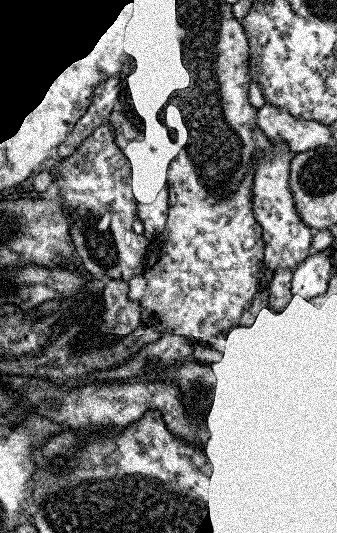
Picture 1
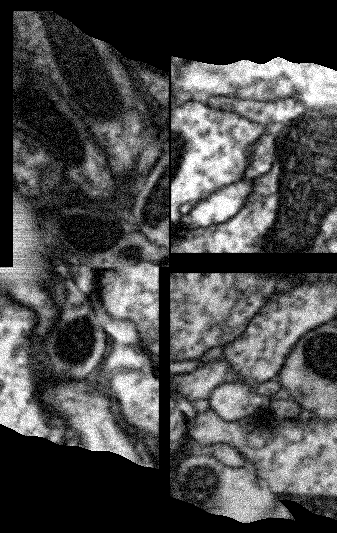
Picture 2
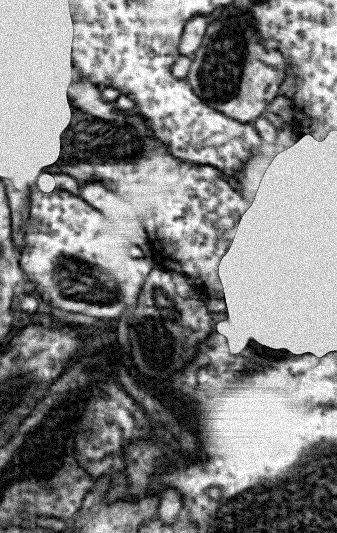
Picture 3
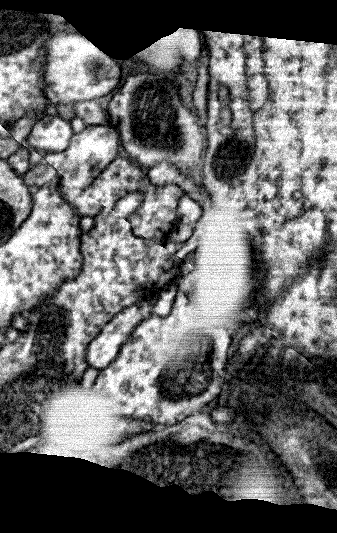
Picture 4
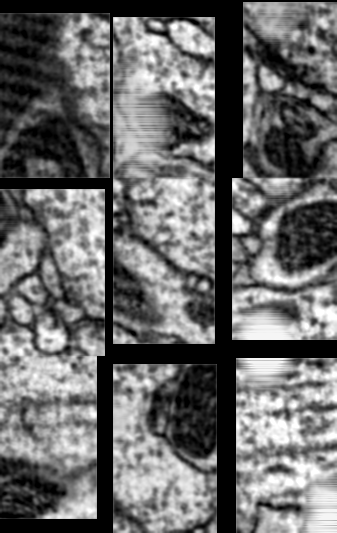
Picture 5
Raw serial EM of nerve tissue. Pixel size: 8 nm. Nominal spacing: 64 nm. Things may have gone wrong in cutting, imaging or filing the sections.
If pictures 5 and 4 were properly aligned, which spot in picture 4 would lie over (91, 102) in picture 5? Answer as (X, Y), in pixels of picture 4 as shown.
(328, 351)

